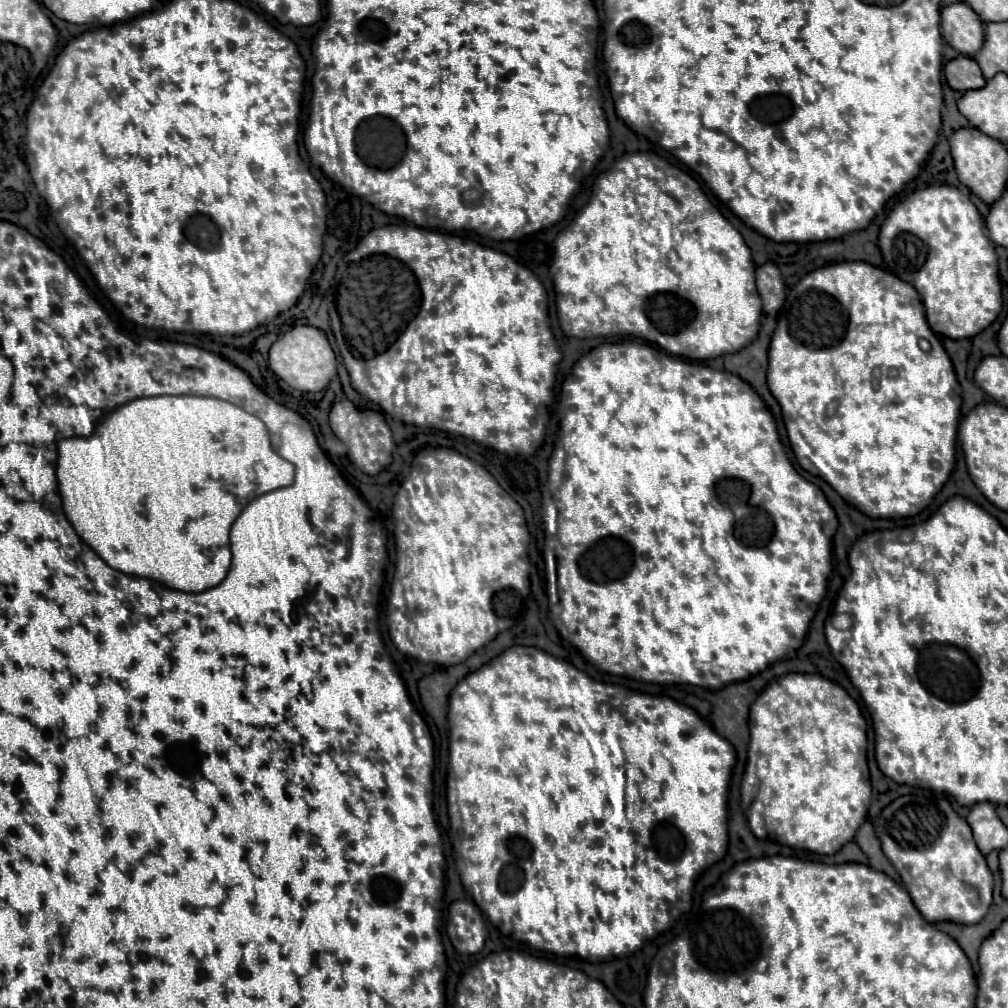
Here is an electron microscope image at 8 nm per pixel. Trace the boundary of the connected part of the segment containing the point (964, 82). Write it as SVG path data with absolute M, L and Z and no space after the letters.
M959 56L945 64L945 78L953 90L977 90L985 86L985 78L973 58Z

